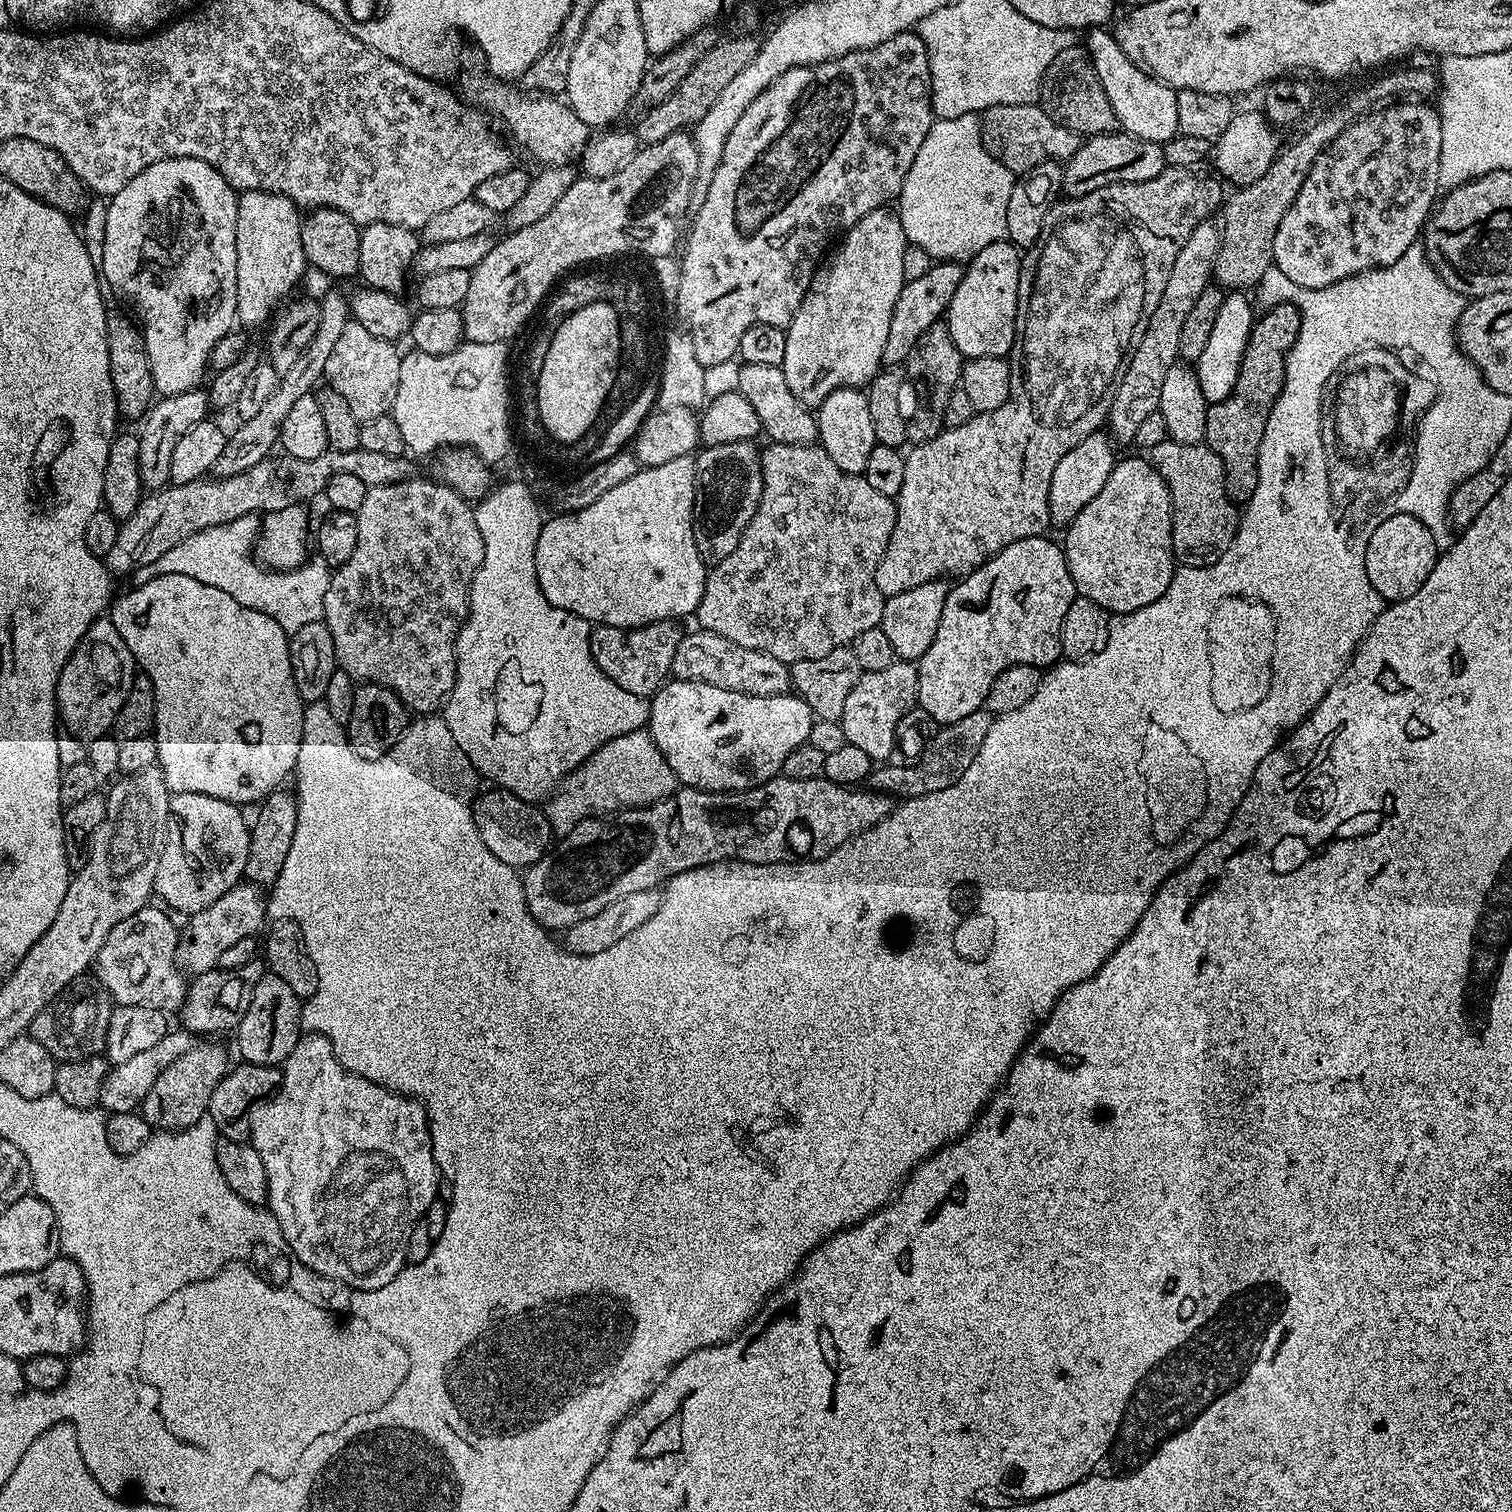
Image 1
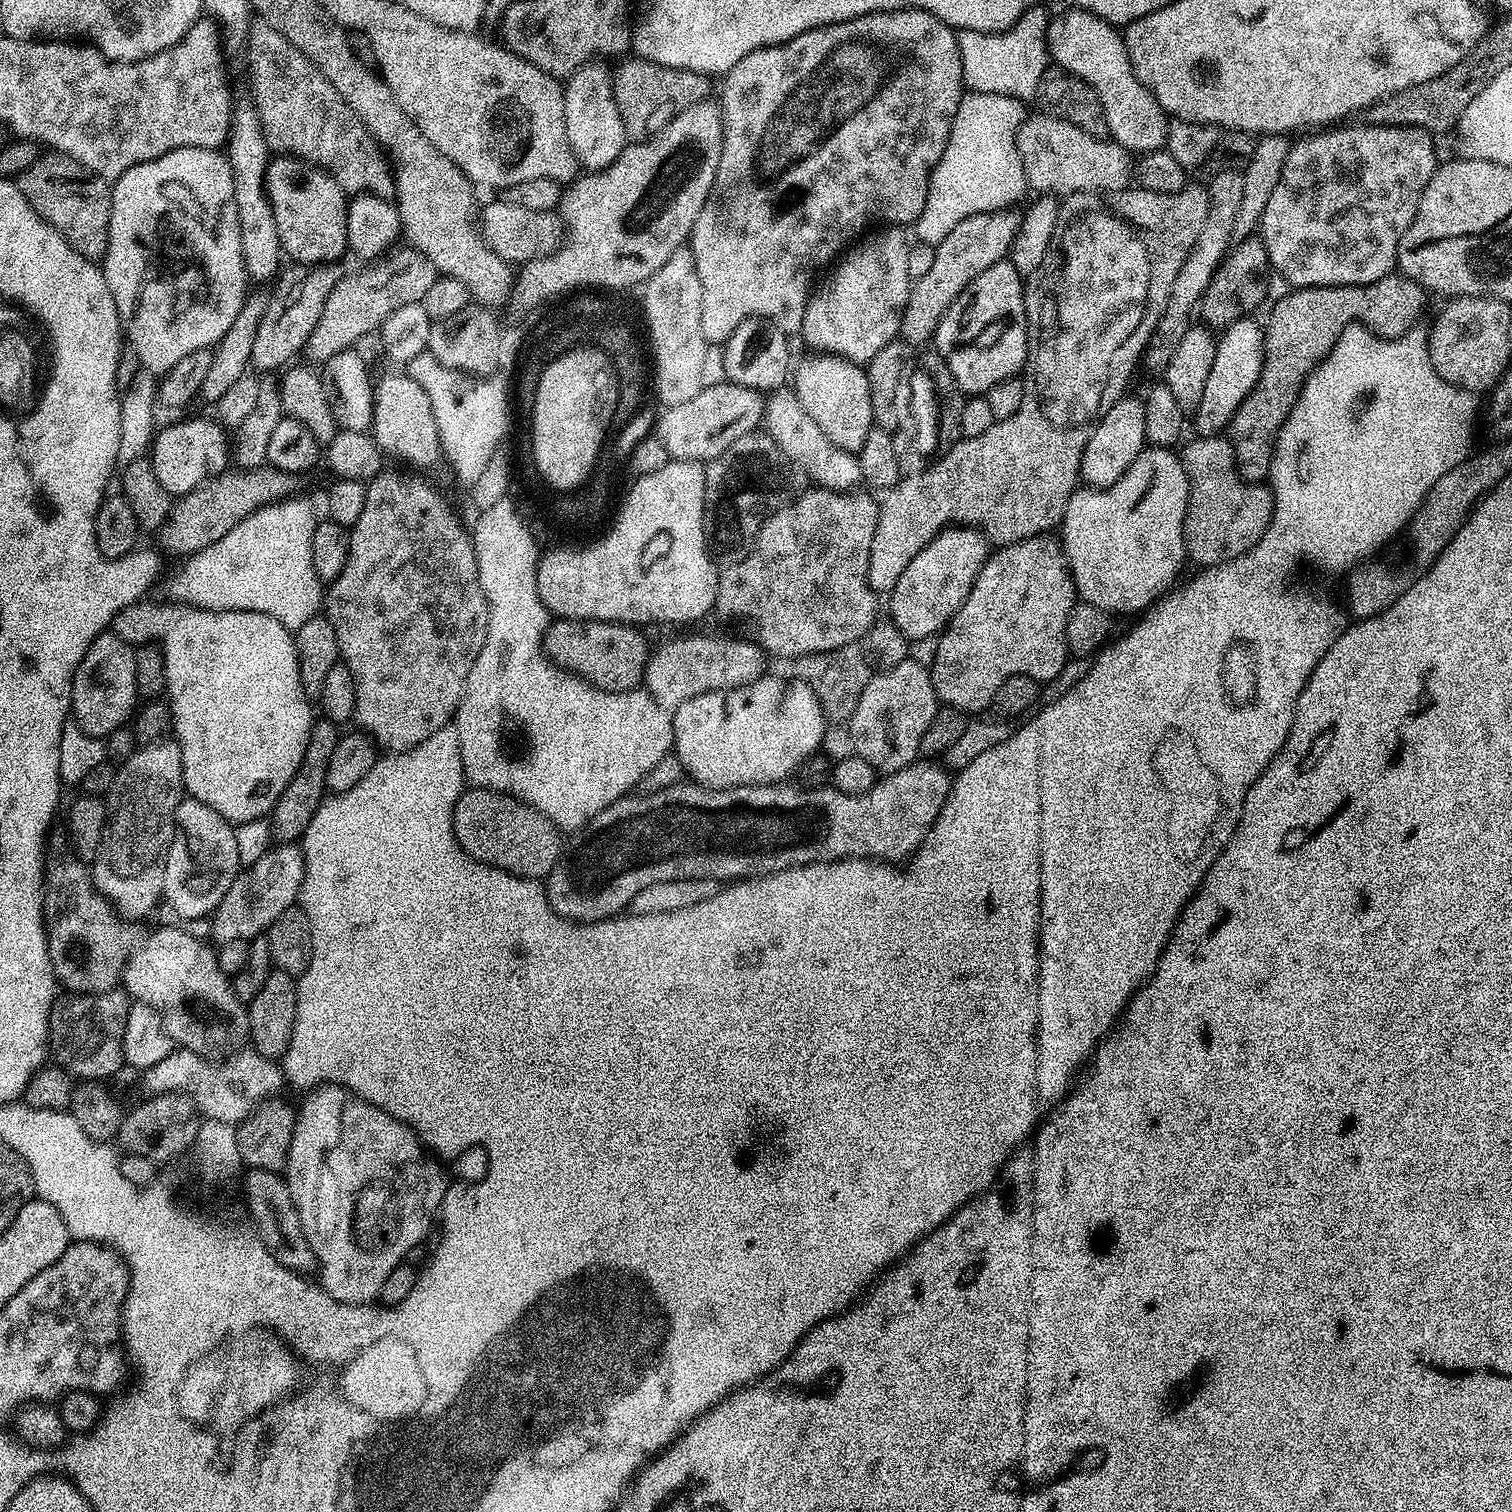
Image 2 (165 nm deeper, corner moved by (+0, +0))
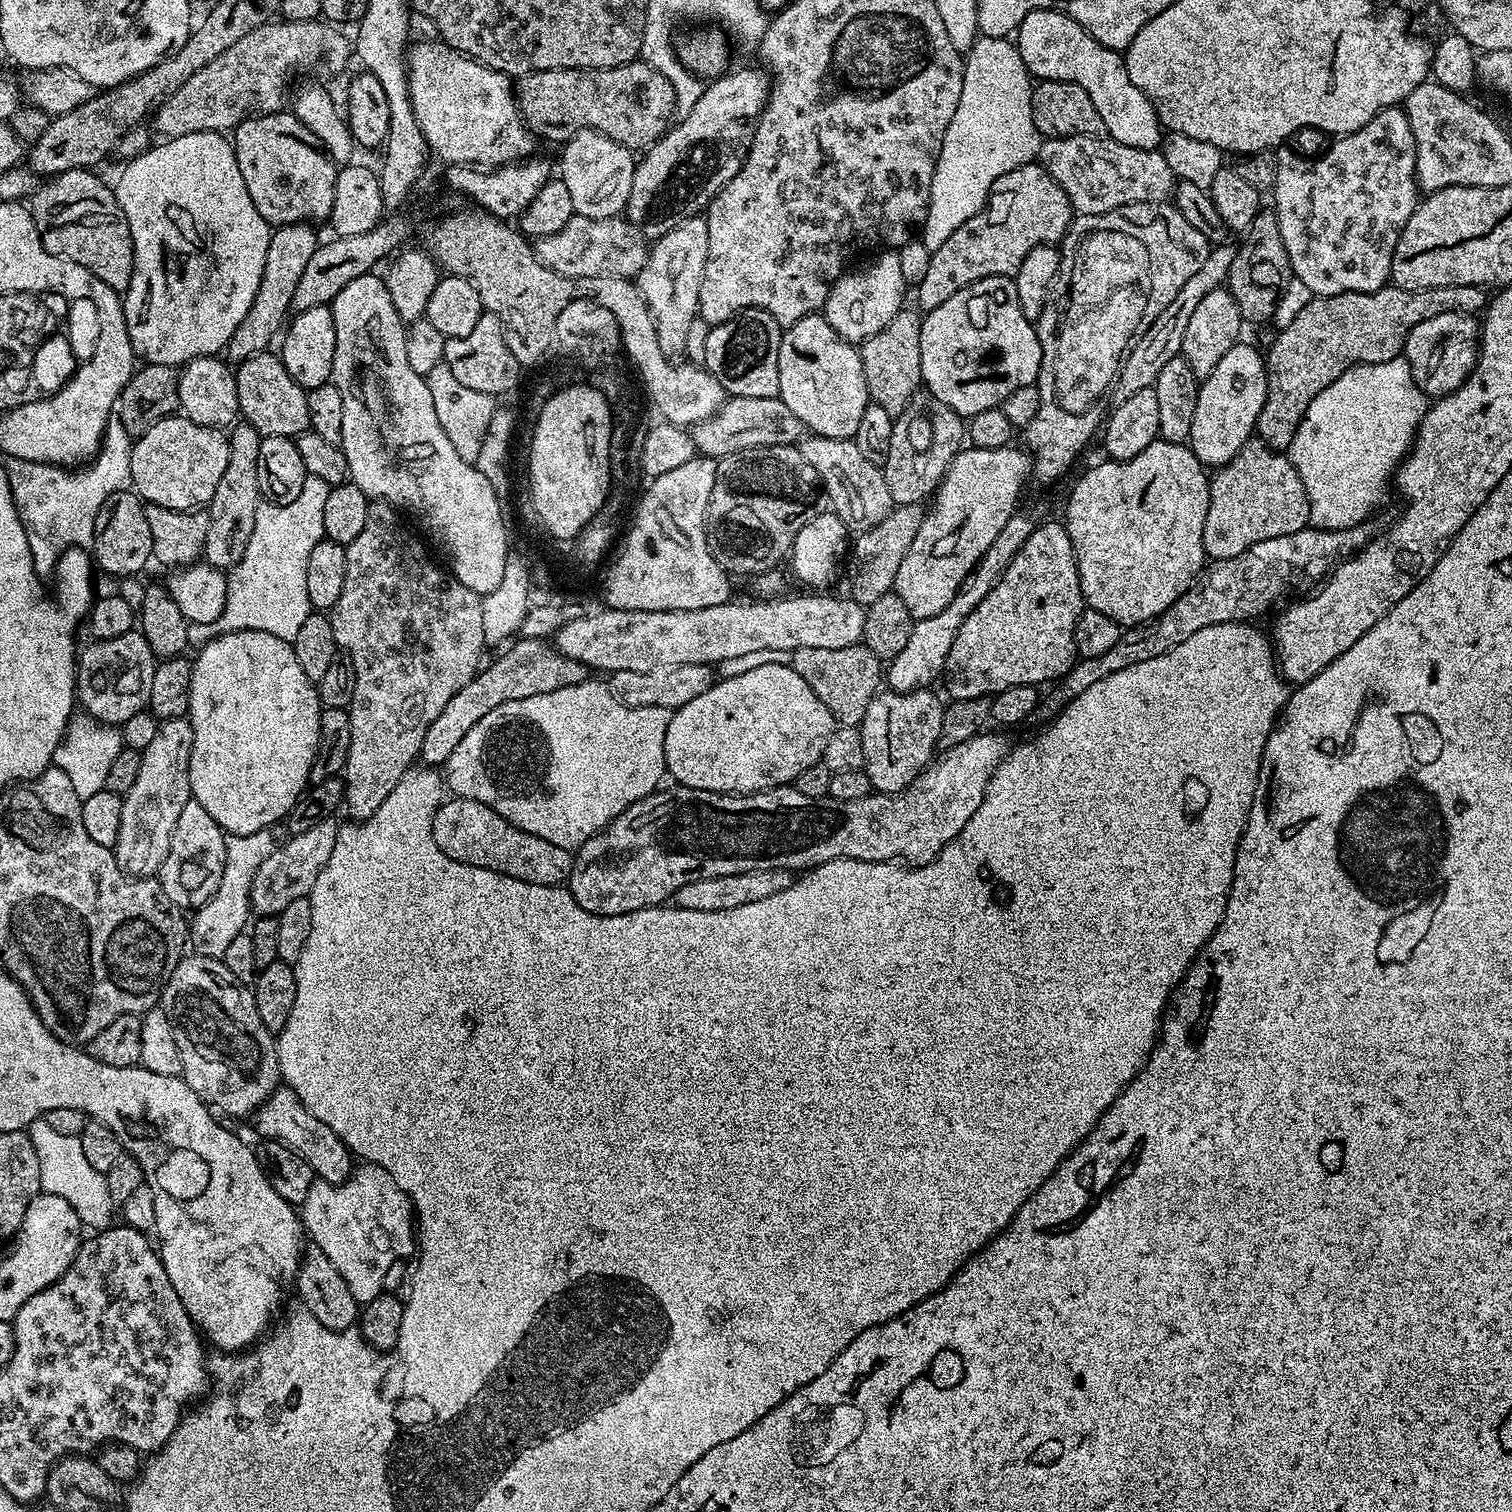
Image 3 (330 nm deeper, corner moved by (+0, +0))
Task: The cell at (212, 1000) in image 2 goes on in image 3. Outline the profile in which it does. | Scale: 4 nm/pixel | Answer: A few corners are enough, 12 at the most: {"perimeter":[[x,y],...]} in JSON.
{"perimeter":[[223,959],[164,987],[182,1079],[251,1117],[281,1087],[277,1037]]}

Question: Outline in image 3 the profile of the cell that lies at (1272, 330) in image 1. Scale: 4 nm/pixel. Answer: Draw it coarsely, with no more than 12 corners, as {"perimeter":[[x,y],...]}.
{"perimeter":[[1477,284],[1318,296],[1266,348],[1255,435],[1287,450],[1312,399],[1390,362]]}

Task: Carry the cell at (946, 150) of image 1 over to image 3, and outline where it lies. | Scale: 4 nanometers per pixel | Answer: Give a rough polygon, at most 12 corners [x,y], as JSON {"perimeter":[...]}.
{"perimeter":[[977,35],[922,239],[938,250],[1039,157],[1033,77]]}

